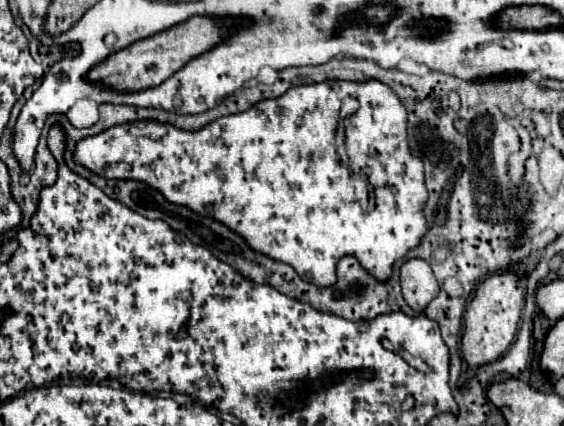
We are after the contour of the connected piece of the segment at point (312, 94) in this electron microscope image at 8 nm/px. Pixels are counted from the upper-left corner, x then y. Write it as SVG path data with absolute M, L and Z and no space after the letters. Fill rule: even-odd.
M377 79L363 83L323 81L293 87L277 99L261 101L259 109L251 107L249 111L215 119L197 131L185 131L151 121L115 125L99 135L81 139L75 149L75 161L107 179L145 181L153 189L161 191L167 201L185 205L199 215L211 215L239 233L251 249L291 265L303 281L323 287L333 285L337 281L335 265L343 255L355 255L375 279L387 281L391 277L393 263L405 257L409 249L417 247L427 233L423 217L423 205L427 201L423 163L409 151L405 125L405 107L389 85ZM347 95L357 99L361 97L361 115L349 115L349 133L345 133L345 143L347 153L351 153L349 167L343 167L337 157L335 127L339 121L341 99ZM147 127L157 127L163 133L159 133L159 137L149 137ZM313 191L319 191L317 205Z

